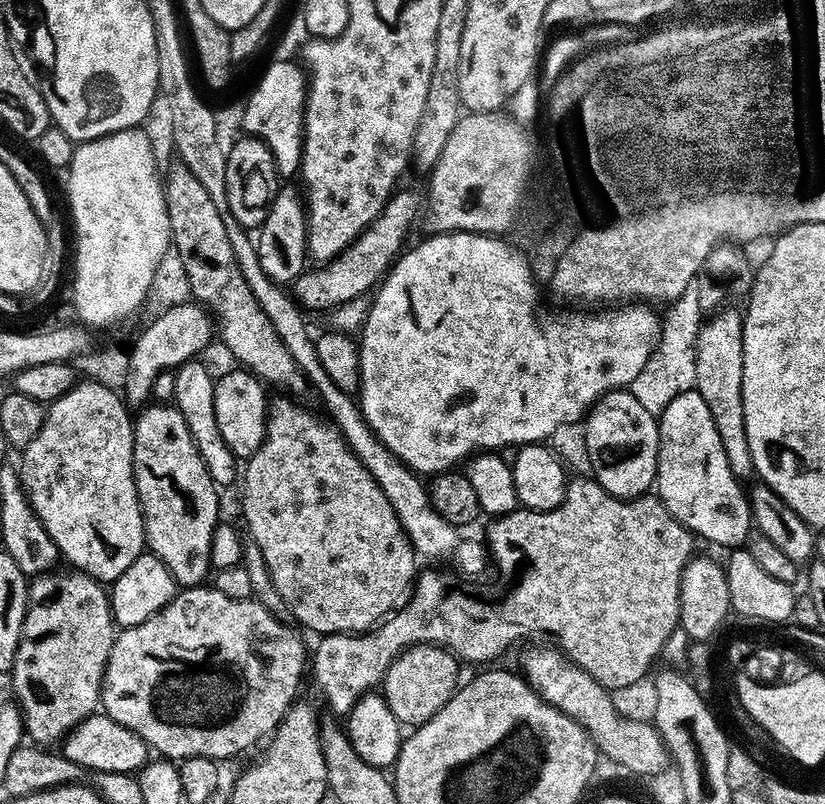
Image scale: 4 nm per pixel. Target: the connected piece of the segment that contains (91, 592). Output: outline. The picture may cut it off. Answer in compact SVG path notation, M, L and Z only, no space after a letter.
M57 570L47 576L37 576L31 581L30 603L28 605L28 613L26 614L26 622L22 626L22 638L18 646L18 654L10 673L11 691L14 693L14 700L15 698L17 700L15 700L15 703L18 705L20 713L24 718L24 731L27 739L36 746L52 746L48 744L56 743L56 745L59 745L67 737L68 733L74 731L83 720L88 720L90 717L97 715L104 695L104 675L108 669L110 654L114 650L114 642L118 635L118 625L112 618L112 605L105 585L94 578L90 578L85 573L75 570L67 571Z

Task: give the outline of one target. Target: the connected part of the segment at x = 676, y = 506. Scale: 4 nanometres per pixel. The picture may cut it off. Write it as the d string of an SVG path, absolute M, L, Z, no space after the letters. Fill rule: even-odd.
M690 390L686 394L682 394L678 398L668 400L666 406L668 409L664 412L664 417L659 417L658 423L660 426L660 461L658 462L658 474L656 475L656 488L658 489L658 498L666 506L666 510L672 517L682 525L682 527L688 529L692 533L693 537L699 538L700 536L704 540L709 540L712 544L717 544L720 548L728 548L727 550L740 550L745 547L744 544L748 540L748 535L754 532L754 521L752 506L749 497L744 494L741 481L736 479L736 475L732 473L732 467L730 462L726 458L726 450L722 446L722 438L718 434L718 426L714 426L714 414L710 414L710 406L706 406L706 398L702 398L700 393L695 390Z

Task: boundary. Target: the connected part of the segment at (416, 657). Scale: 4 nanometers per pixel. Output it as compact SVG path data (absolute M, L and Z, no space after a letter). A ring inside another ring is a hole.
M420 644L416 648L408 649L392 663L388 677L382 685L382 695L401 725L428 724L456 697L462 684L460 668L462 669L461 661L457 660L447 648Z

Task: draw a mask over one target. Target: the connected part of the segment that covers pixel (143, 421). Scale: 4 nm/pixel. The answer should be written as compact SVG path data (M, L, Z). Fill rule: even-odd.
M175 406L152 407L145 407L134 424L134 466L140 509L144 512L144 539L151 555L166 565L181 589L199 588L214 568L211 550L215 530L222 520L221 493L198 454L186 418Z

